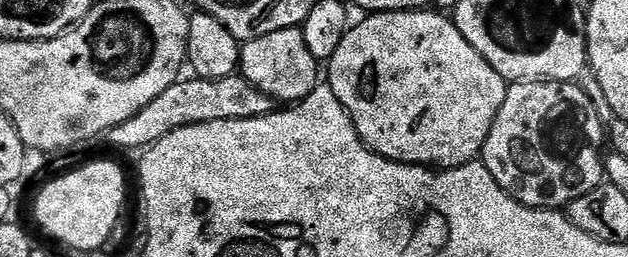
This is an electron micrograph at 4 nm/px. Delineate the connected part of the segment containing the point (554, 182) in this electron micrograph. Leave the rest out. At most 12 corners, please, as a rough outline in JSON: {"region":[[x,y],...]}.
{"region":[[576,82],[513,83],[482,163],[527,208],[605,183]]}

